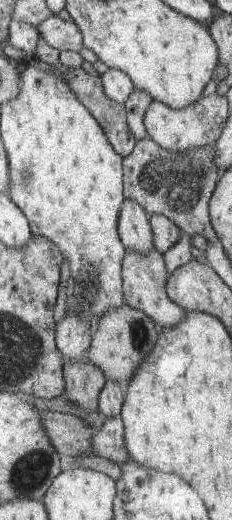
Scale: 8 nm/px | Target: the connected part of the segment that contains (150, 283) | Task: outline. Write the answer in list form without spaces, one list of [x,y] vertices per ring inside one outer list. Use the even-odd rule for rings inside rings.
[[[127,249],[124,258],[123,276],[126,303],[148,314],[157,322],[160,329],[175,327],[187,316],[187,311],[169,296],[169,272],[164,254],[159,250],[153,249],[144,253],[137,249]]]

